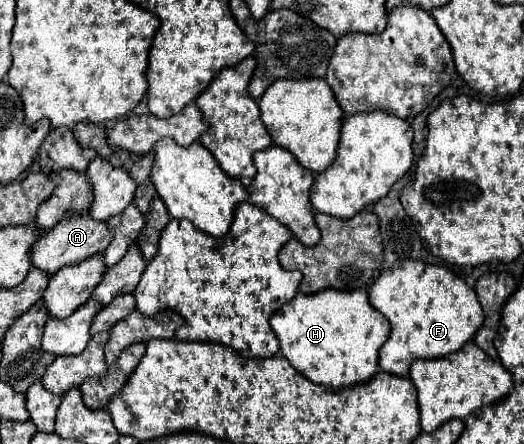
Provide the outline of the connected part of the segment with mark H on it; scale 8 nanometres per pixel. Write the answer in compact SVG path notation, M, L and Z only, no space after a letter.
M321 290L309 296L299 292L271 316L271 328L279 338L281 354L295 370L311 382L333 388L347 388L371 380L379 372L379 348L389 338L389 322L369 304L365 290Z

